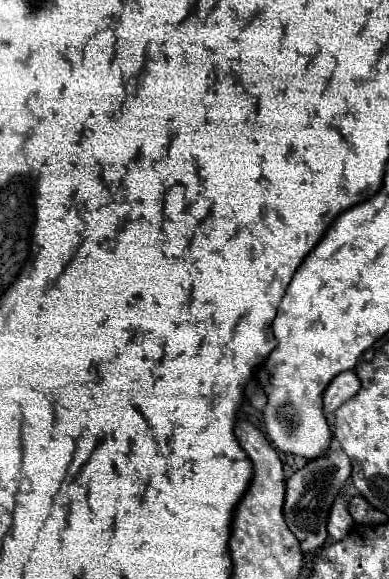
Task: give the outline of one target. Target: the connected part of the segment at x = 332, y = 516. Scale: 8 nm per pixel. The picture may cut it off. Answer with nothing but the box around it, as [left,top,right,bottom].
[327,497,353,541]

